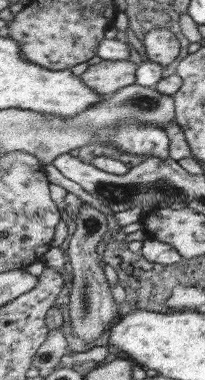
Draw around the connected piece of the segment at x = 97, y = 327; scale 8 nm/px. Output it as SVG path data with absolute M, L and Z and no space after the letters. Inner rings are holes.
M81 203L74 213L72 235L69 235L70 240L66 248L72 268L72 281L69 283L65 303L68 305L72 335L86 344L94 341L104 329L108 330L108 323L118 316L119 306L114 303L104 270L99 265L99 256L96 254L96 245L107 230L108 221L109 218L105 214L86 203Z

